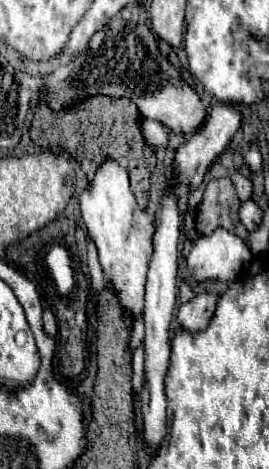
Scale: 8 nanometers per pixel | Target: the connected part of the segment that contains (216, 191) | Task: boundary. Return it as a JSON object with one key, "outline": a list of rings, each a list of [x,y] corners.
{"outline":[[[226,177],[214,179],[206,185],[204,201],[196,213],[196,229],[202,235],[210,235],[216,227],[224,227],[236,233],[240,239],[248,239],[248,229],[236,219],[240,199],[236,197],[232,181]]]}

